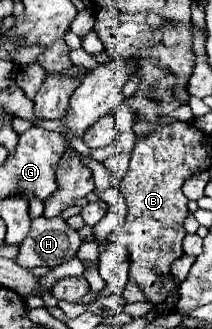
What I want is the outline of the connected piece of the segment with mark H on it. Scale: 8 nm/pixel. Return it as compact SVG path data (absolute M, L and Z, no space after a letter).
M62 217L32 219L30 233L18 247L16 263L20 267L56 267L76 257L82 239Z

